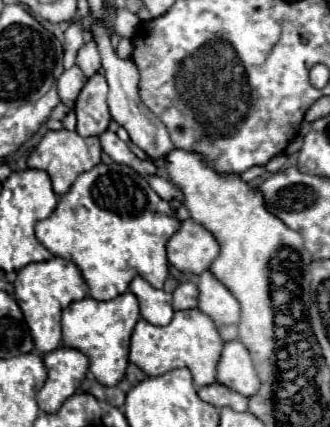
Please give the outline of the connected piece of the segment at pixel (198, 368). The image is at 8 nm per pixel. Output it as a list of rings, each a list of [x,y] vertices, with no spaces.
[[[198,309],[178,311],[166,327],[150,325],[144,319],[136,323],[130,341],[130,363],[140,367],[146,375],[164,375],[172,369],[186,367],[194,377],[194,385],[204,387],[216,381],[216,363],[220,361],[222,347],[224,341],[220,339],[216,325],[212,319],[208,319],[208,315]]]

